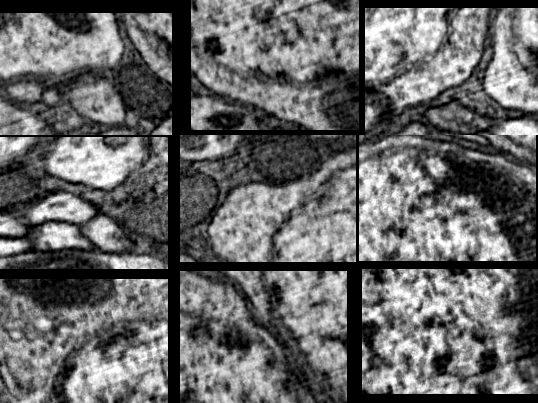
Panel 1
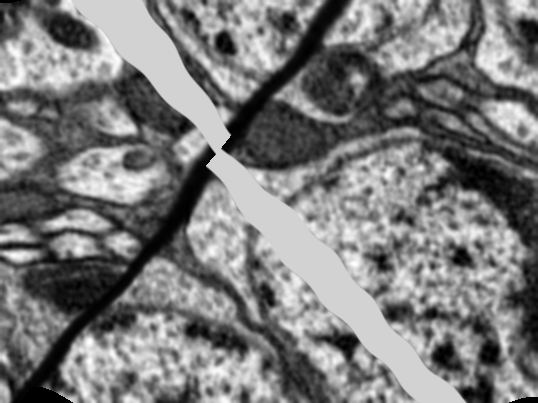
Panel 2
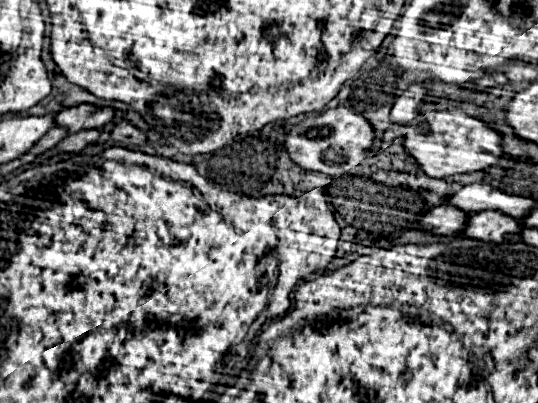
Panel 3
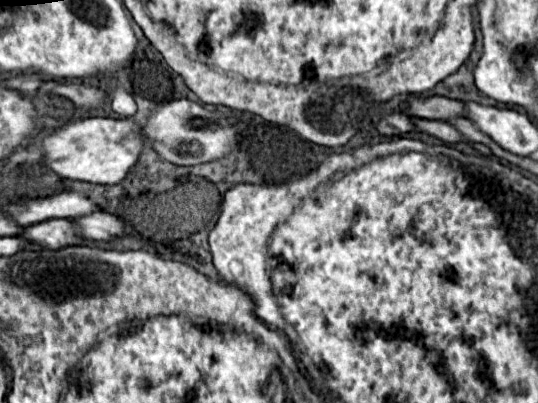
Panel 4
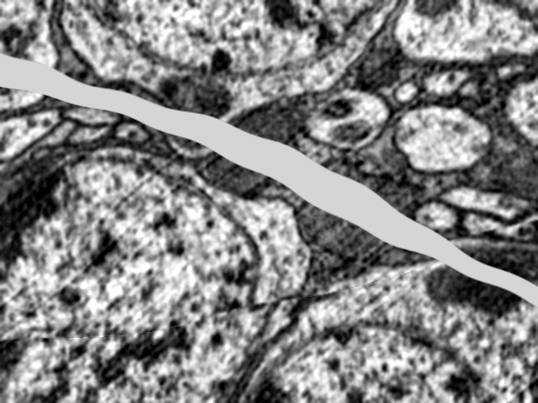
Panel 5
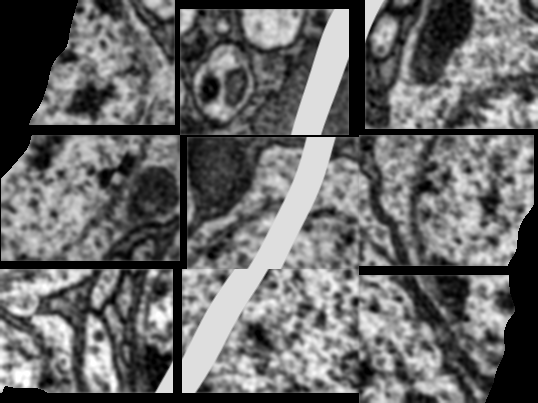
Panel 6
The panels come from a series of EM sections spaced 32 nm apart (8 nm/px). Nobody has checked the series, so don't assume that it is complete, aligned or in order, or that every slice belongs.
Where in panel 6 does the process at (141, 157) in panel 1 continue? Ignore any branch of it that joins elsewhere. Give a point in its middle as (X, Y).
(272, 14)

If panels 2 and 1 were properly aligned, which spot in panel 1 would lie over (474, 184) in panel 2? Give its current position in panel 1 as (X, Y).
(471, 188)

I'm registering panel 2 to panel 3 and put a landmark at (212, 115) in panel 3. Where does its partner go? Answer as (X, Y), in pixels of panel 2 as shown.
(308, 81)

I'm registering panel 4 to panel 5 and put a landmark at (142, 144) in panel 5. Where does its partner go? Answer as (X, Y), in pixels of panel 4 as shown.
(379, 135)

